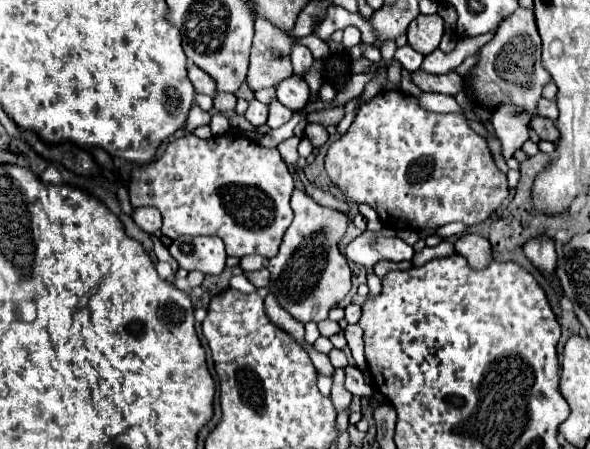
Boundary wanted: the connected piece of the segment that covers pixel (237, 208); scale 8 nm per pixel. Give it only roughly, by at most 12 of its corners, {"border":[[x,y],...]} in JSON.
{"border":[[171,140],[133,168],[131,206],[167,238],[273,258],[293,220],[277,148]]}

